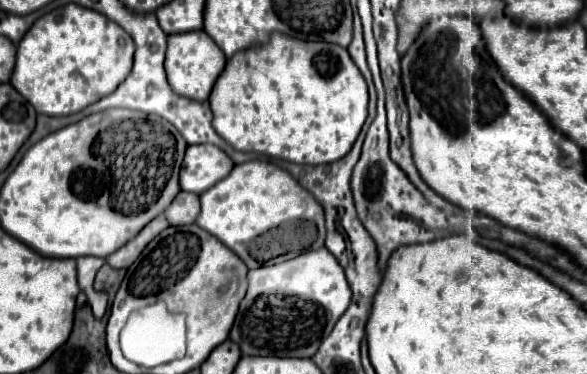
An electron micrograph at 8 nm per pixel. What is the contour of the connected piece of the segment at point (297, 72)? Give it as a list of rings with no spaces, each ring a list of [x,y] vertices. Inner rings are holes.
[[[275,34],[275,38],[271,38],[271,42],[267,46],[259,46],[259,50],[245,50],[243,54],[235,54],[235,58],[227,60],[227,66],[225,66],[223,74],[217,78],[217,82],[213,86],[209,104],[211,104],[211,110],[213,110],[215,132],[225,142],[229,142],[235,150],[239,150],[239,152],[259,152],[259,154],[265,154],[269,158],[281,158],[281,160],[287,160],[287,162],[293,162],[293,164],[319,166],[319,164],[331,164],[331,162],[349,154],[351,146],[355,144],[355,140],[361,132],[361,126],[365,124],[369,98],[367,98],[367,84],[365,84],[359,68],[353,64],[353,60],[351,60],[351,56],[345,48],[327,46],[327,42],[311,42],[309,44],[309,42],[299,42],[299,40],[287,38],[283,34]]]

